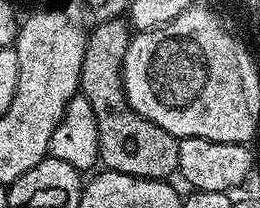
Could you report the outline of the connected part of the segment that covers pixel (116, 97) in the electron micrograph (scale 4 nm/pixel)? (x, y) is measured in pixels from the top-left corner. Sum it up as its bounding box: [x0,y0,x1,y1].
[79,18,179,181]

